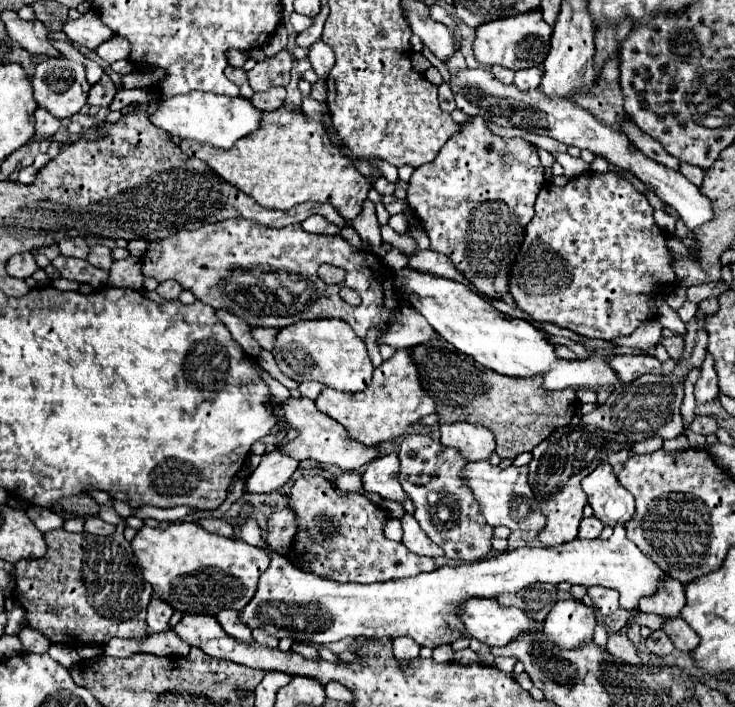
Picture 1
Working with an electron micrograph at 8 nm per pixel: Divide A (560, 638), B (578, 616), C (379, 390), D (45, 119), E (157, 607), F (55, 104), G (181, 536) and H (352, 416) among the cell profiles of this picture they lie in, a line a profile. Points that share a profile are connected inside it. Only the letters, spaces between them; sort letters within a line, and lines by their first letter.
A B
C H
D
E
F
G

